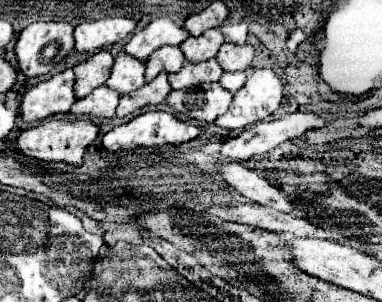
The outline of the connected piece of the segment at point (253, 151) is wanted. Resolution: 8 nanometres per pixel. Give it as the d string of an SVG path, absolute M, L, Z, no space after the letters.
M291 112L271 122L257 122L245 128L237 138L223 142L221 156L223 160L249 160L277 148L285 140L303 136L311 128L321 128L327 122L327 116L315 112Z

